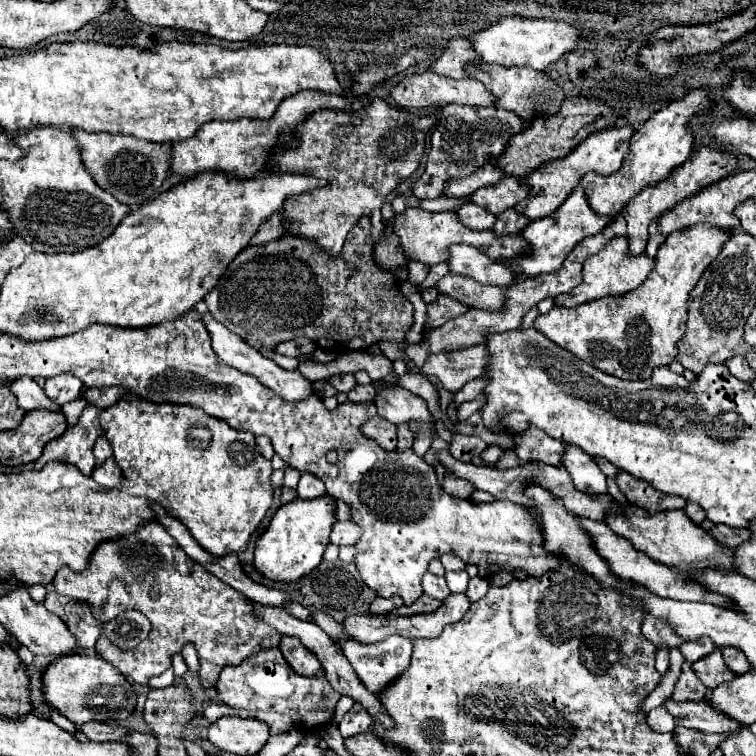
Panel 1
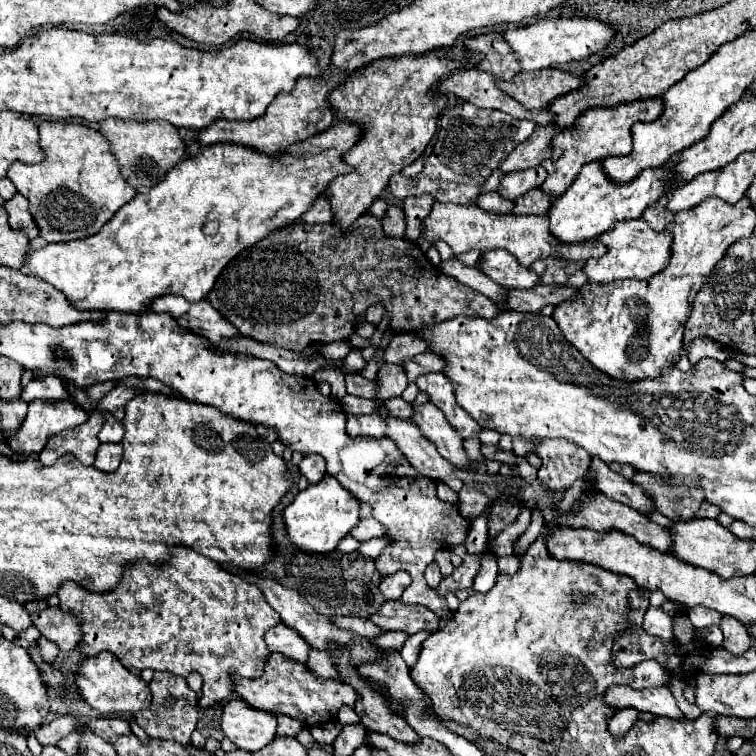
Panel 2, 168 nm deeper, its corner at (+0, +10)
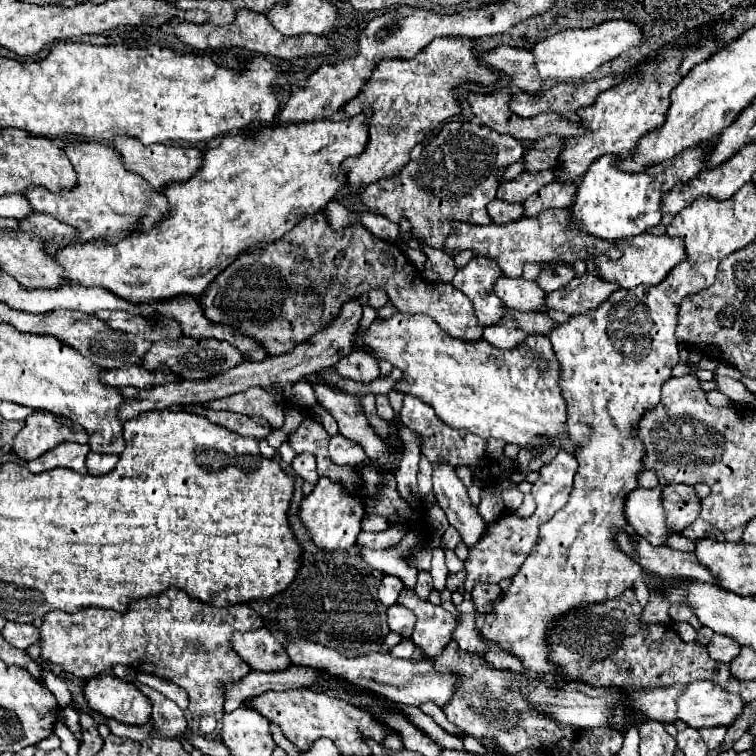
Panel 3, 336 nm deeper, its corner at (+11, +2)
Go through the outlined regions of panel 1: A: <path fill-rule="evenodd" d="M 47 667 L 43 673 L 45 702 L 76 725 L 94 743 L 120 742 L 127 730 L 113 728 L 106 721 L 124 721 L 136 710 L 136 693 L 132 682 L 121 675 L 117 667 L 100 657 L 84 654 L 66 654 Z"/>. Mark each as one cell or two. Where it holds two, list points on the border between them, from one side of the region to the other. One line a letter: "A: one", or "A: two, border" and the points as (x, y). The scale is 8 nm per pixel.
A: two, border (105, 723), (100, 720), (89, 720), (76, 725)

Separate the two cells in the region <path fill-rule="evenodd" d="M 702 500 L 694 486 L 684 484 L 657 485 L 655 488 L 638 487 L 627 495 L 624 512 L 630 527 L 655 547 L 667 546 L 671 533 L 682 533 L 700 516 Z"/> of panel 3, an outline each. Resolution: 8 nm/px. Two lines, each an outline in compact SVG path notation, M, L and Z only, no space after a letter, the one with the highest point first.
M661 484L655 488L638 487L629 492L624 504L624 512L630 527L637 532L638 537L643 537L655 547L667 546L667 538L672 533L666 525L666 515L662 505L663 488Z
M670 484L662 490L666 525L672 533L682 533L700 516L702 500L694 486Z

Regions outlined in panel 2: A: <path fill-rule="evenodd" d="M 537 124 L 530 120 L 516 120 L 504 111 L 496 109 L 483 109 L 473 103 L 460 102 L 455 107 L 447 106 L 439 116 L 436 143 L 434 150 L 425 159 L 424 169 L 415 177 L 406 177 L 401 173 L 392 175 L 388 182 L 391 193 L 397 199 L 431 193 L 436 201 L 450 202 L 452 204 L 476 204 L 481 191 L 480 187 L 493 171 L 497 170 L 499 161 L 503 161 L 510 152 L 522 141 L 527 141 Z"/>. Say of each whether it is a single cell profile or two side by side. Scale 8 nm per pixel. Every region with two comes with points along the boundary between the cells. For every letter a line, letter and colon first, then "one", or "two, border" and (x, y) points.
A: one

